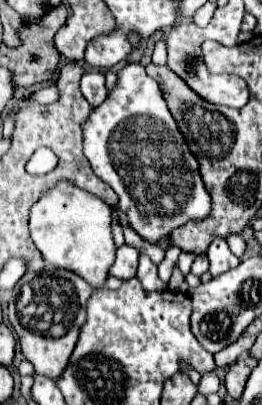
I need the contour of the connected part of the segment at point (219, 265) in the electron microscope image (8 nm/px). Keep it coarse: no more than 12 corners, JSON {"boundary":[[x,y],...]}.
{"boundary":[[215,239],[207,251],[209,273],[215,277],[241,261],[225,239]]}

